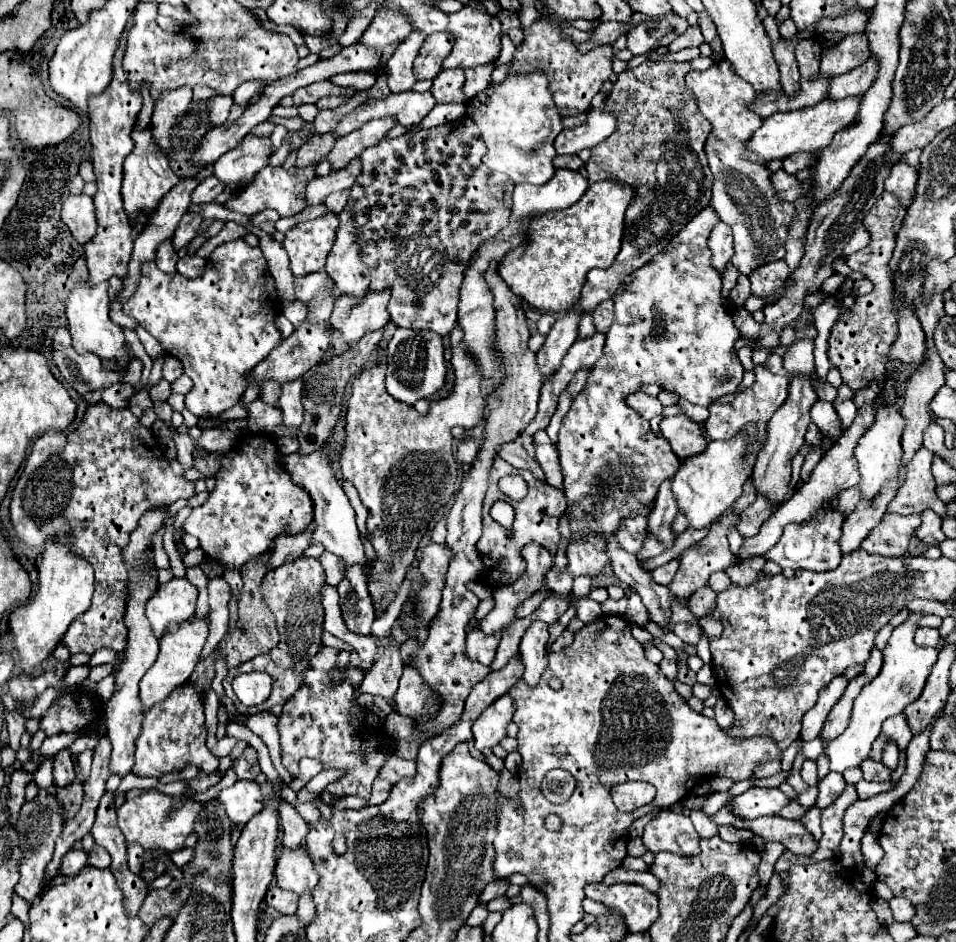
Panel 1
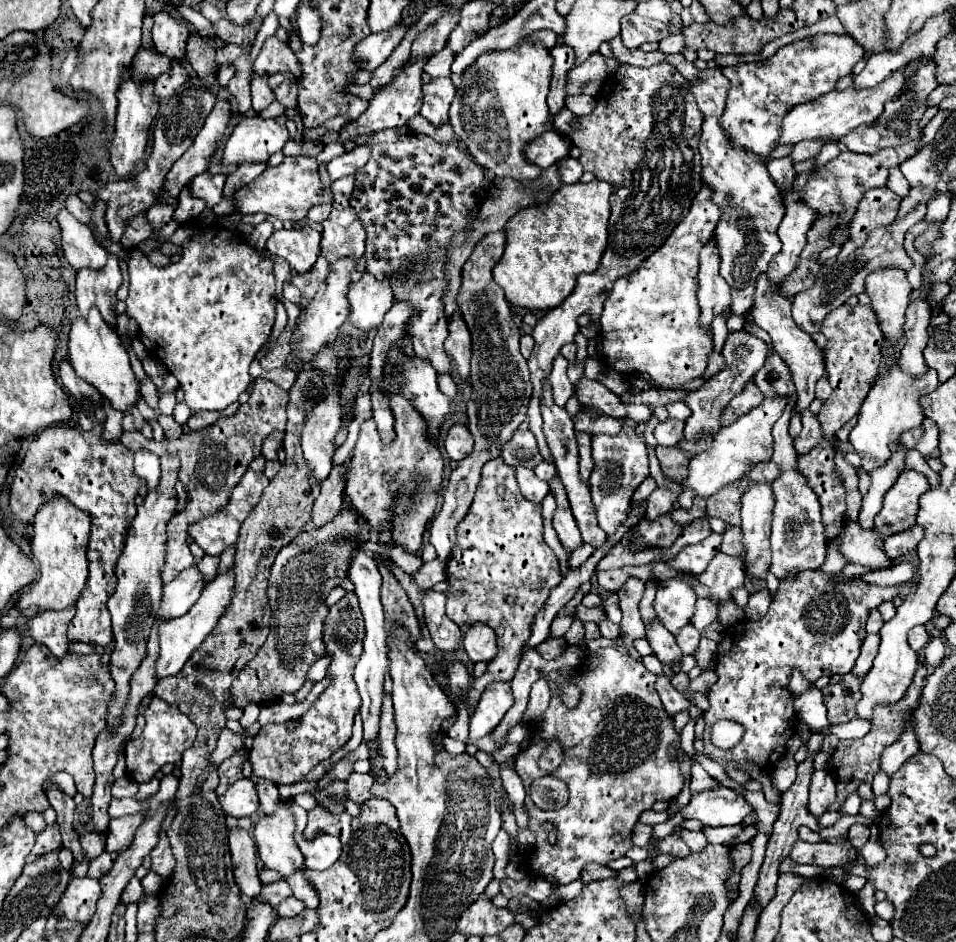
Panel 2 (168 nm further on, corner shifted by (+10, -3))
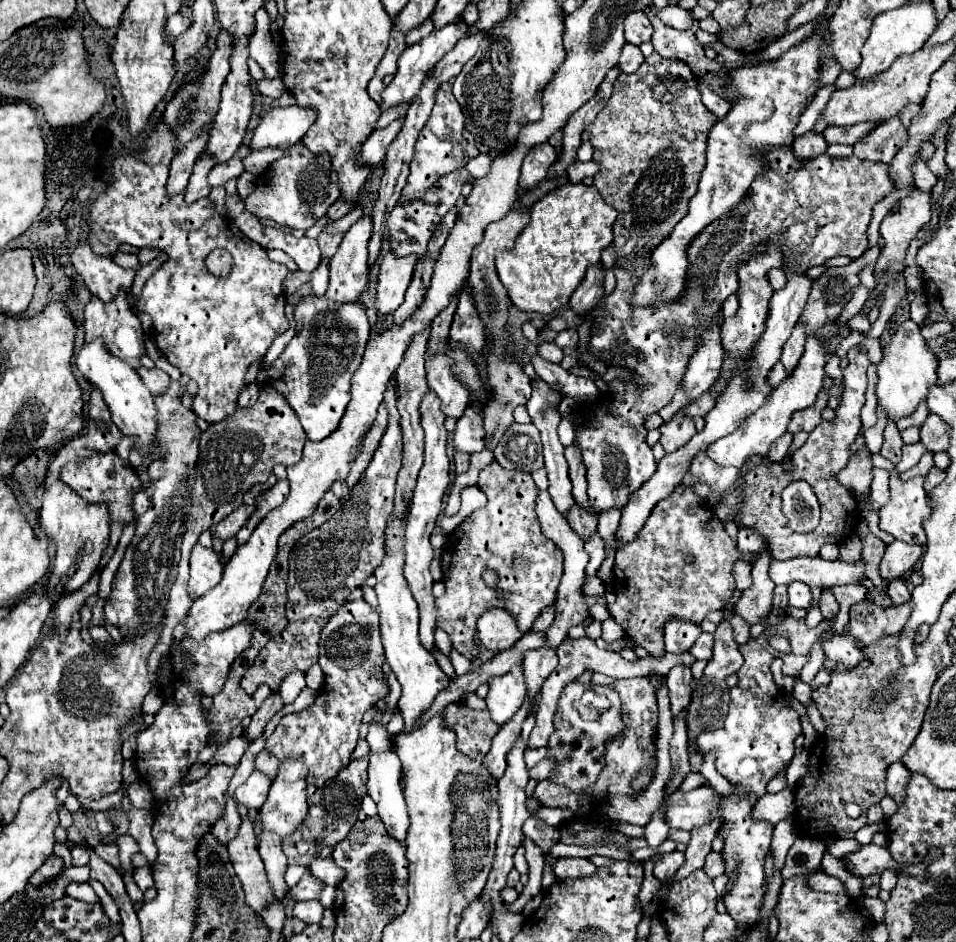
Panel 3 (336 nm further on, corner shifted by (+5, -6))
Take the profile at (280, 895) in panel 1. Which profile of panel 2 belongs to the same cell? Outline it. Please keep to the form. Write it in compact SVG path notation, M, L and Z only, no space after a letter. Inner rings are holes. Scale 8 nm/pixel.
M289 896L289 898L285 898L277 908L275 908L275 912L277 912L277 916L297 916L297 914L301 914L303 912L303 902L299 902L297 898L293 898L293 896Z

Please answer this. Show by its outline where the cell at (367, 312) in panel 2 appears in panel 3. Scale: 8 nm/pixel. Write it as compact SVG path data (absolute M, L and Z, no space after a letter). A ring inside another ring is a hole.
M388 253L382 259L380 265L380 275L378 275L378 293L376 293L376 307L378 313L394 313L402 301L404 293L412 281L414 265L418 257L396 257L394 253Z

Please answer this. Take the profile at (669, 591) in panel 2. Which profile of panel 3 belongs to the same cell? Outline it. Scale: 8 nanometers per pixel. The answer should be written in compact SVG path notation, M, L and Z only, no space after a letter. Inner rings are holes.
M670 619L664 629L666 651L668 653L688 651L700 633L702 633L700 625L694 625L690 621L682 621L682 619Z

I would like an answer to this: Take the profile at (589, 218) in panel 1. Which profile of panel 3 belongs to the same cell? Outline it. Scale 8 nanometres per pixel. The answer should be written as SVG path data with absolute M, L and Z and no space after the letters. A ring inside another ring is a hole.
M568 183L532 205L532 221L516 237L514 249L496 255L496 269L514 307L528 313L552 315L568 305L588 265L600 261L600 251L612 243L616 209L608 207L596 187Z

